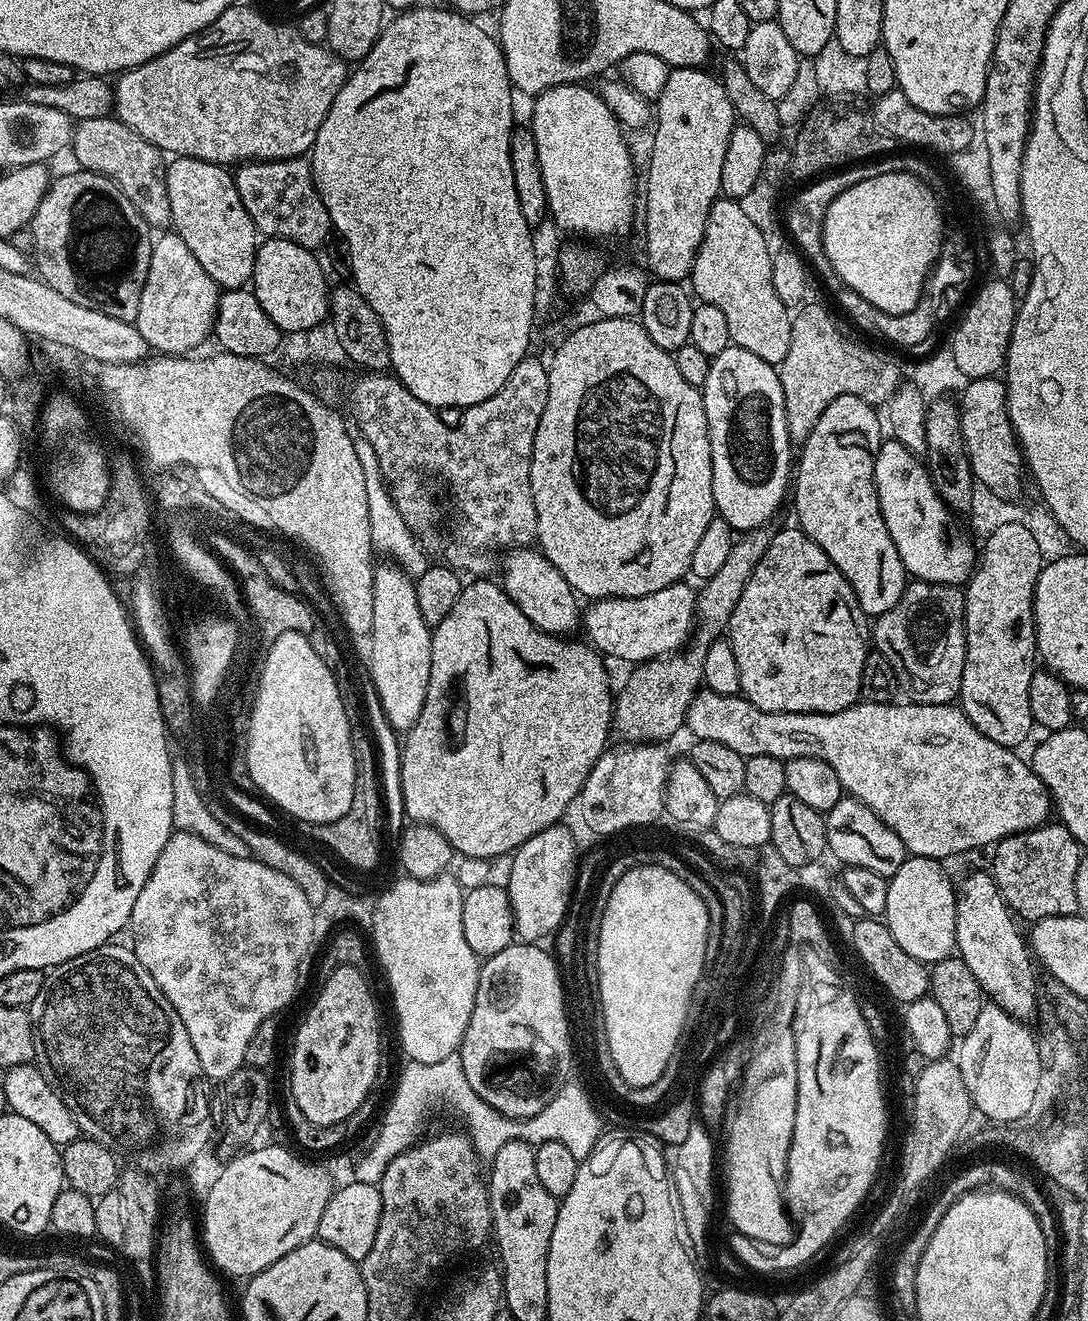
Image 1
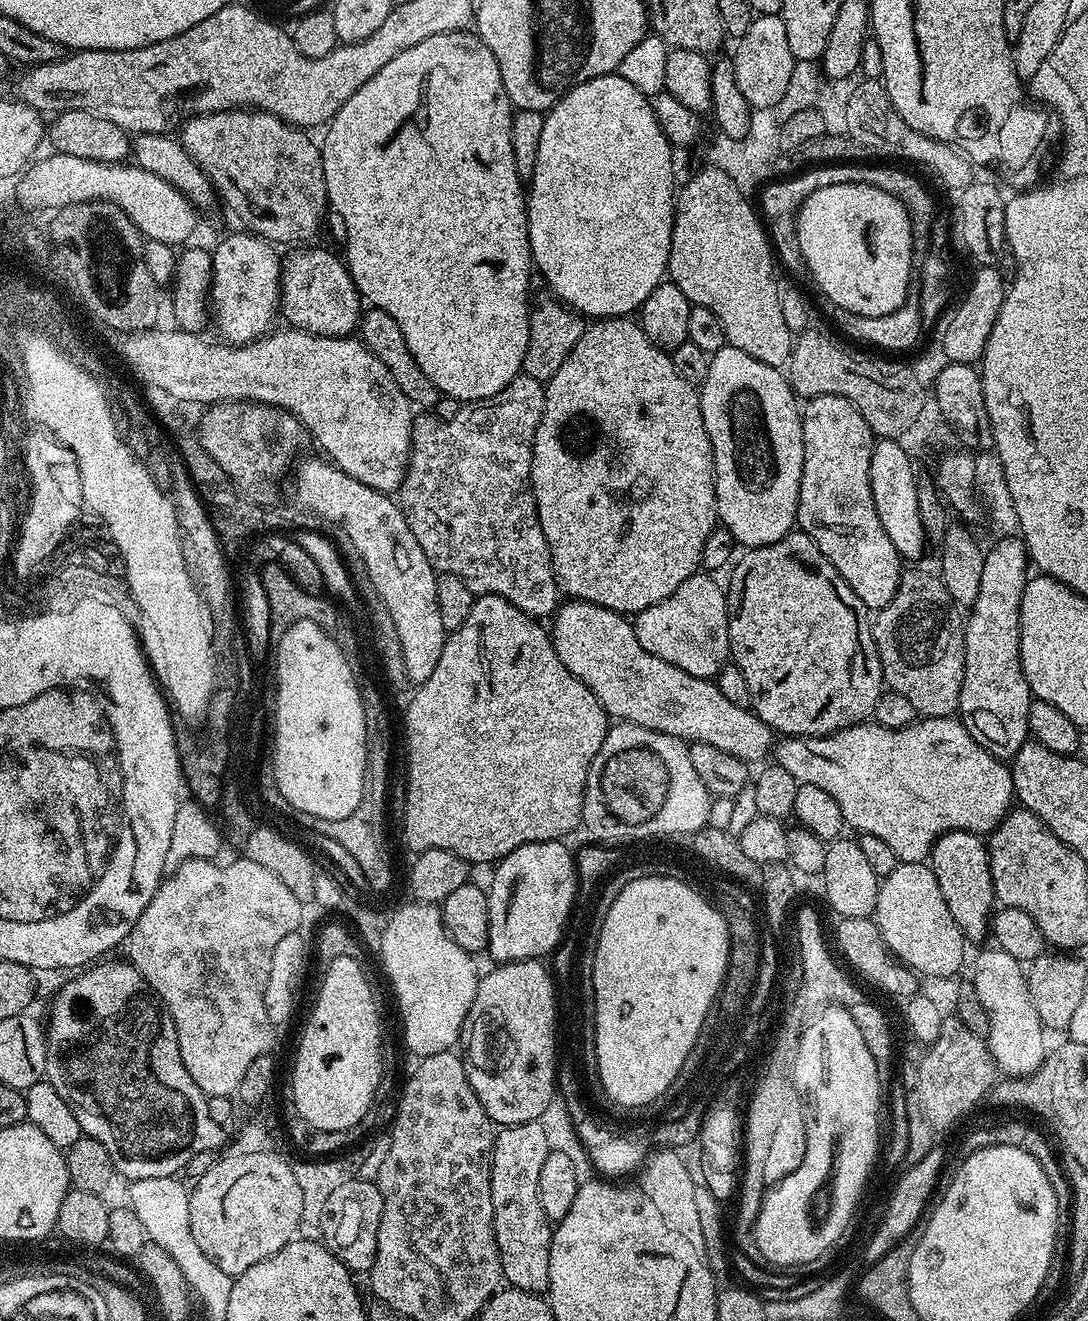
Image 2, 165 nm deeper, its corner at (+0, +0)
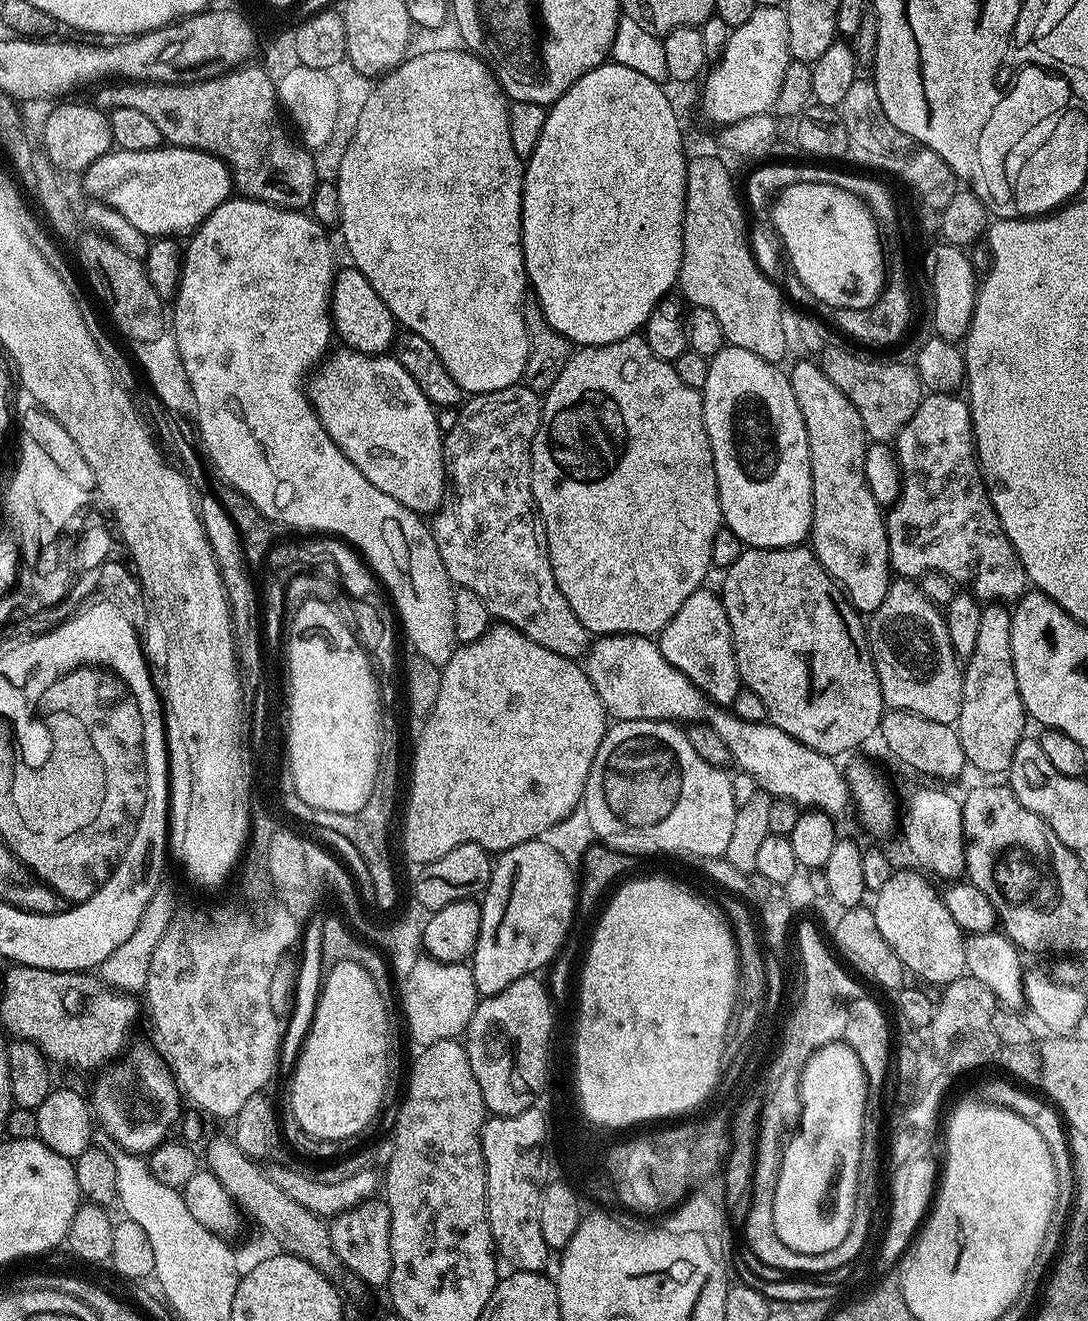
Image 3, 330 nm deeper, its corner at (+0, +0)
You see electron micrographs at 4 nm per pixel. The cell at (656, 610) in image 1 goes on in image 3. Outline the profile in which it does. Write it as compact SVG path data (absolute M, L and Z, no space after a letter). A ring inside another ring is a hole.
M701 586L697 592L690 594L682 610L678 610L678 614L674 614L674 618L670 618L670 622L658 633L658 643L666 662L682 670L682 674L686 674L686 678L690 678L712 703L732 705L741 690L742 681L736 665L730 618L724 609L723 599L717 593L715 596L707 592L707 587Z

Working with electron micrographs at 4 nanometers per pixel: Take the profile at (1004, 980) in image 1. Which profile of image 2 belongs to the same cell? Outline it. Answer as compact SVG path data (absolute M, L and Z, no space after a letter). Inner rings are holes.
M975 832L942 834L932 847L930 867L934 878L938 878L938 890L942 890L942 898L946 898L946 906L954 914L954 922L958 922L964 937L987 937L994 912L992 904L996 900L987 843Z

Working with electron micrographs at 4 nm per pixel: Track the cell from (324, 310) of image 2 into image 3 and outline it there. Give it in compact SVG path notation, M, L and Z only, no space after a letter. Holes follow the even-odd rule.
M345 266L337 271L334 276L332 287L332 326L345 349L361 352L367 356L379 356L387 353L393 347L398 335L398 325L390 314L386 302L378 298L374 286L366 282L366 278L354 267Z

